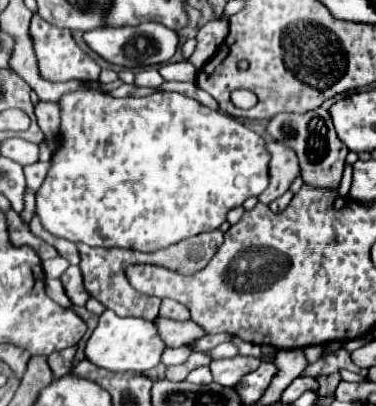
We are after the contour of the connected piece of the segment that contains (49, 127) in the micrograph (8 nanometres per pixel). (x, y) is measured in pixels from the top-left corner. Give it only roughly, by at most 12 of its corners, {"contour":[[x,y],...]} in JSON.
{"contour":[[38,101],[34,115],[46,139],[56,137],[58,105]]}

